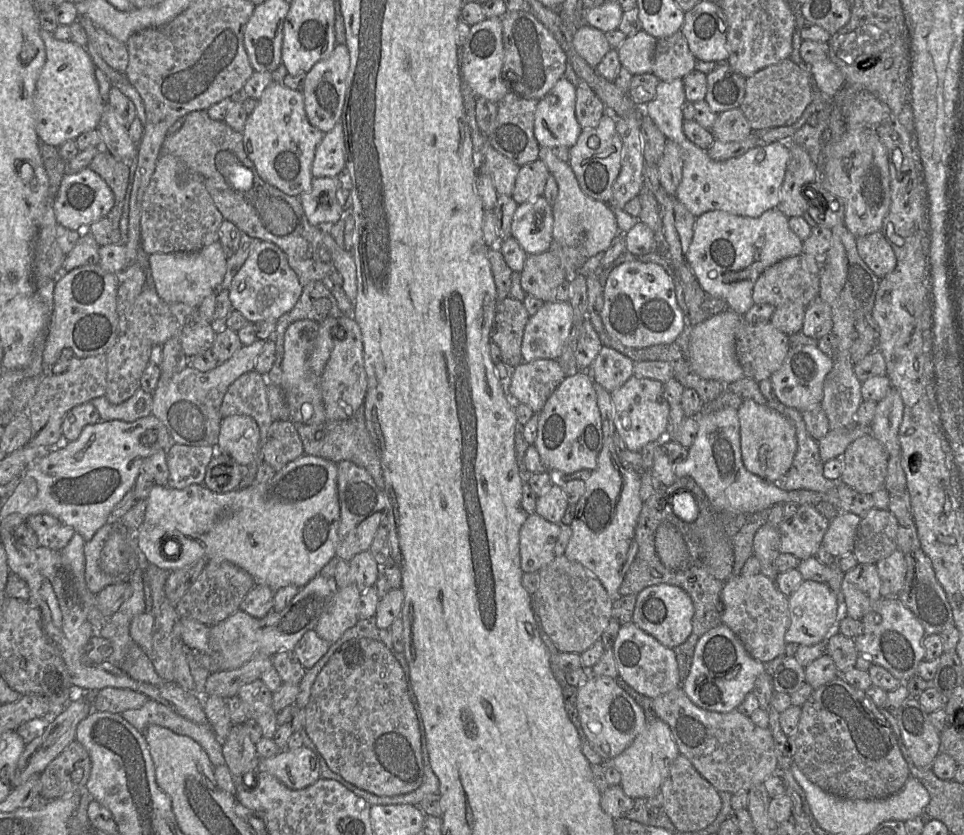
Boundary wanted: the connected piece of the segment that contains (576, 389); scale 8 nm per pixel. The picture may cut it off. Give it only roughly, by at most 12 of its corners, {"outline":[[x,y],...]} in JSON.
{"outline":[[588,371],[566,376],[539,413],[549,472],[596,469],[601,412]]}

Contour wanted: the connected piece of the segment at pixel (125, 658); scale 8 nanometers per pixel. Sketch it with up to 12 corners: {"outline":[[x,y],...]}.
{"outline":[[143,572],[131,573],[130,596],[94,636],[111,642],[105,661],[135,680],[165,681],[130,636],[145,612]]}

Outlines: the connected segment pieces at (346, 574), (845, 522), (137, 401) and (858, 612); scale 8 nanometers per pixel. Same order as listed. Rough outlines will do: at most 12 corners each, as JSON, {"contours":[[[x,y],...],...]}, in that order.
{"contours":[[[369,550],[348,560],[338,559],[338,588],[354,585],[360,592],[379,578]],[[840,512],[821,546],[836,559],[853,553],[861,518]],[[141,387],[121,404],[91,402],[100,420],[133,422],[151,414],[153,393]],[[875,564],[844,573],[847,616],[861,620],[880,597]]]}

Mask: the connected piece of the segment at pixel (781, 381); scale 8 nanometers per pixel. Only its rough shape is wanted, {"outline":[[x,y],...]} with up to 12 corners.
{"outline":[[791,346],[770,377],[778,401],[800,412],[821,403],[834,361]]}

